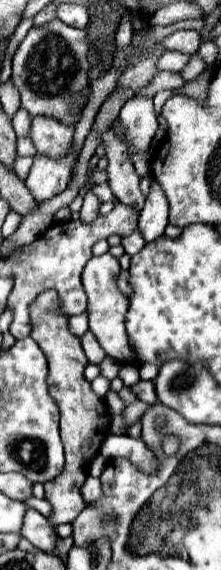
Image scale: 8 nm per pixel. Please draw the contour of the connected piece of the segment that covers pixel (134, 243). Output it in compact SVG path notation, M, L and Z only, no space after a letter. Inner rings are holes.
M134 230L130 236L122 238L122 246L124 246L126 254L130 254L130 256L134 256L136 252L140 252L144 248L144 244L146 242L144 242L144 238L142 238L142 234L138 230Z

